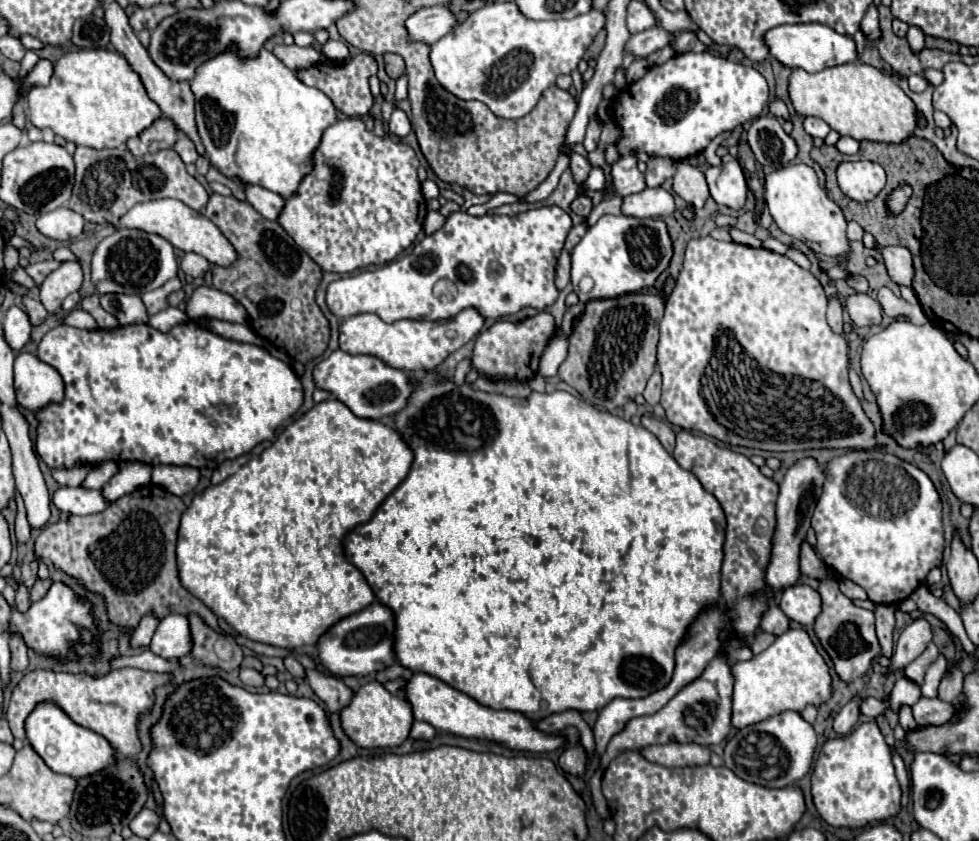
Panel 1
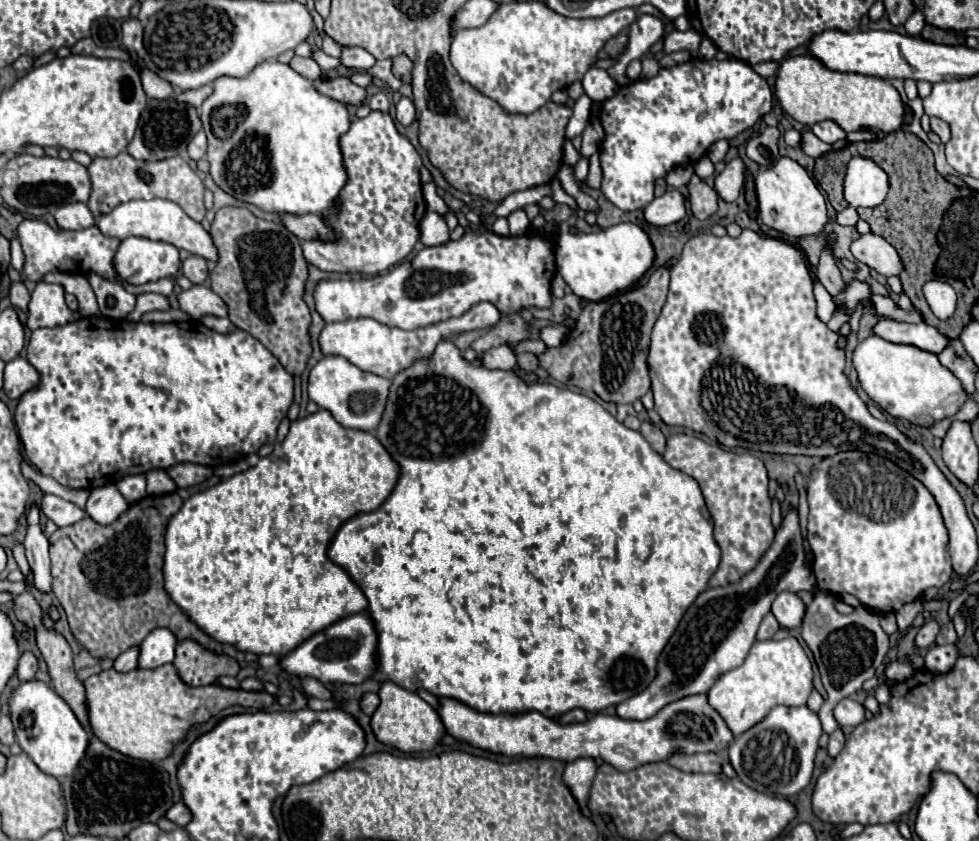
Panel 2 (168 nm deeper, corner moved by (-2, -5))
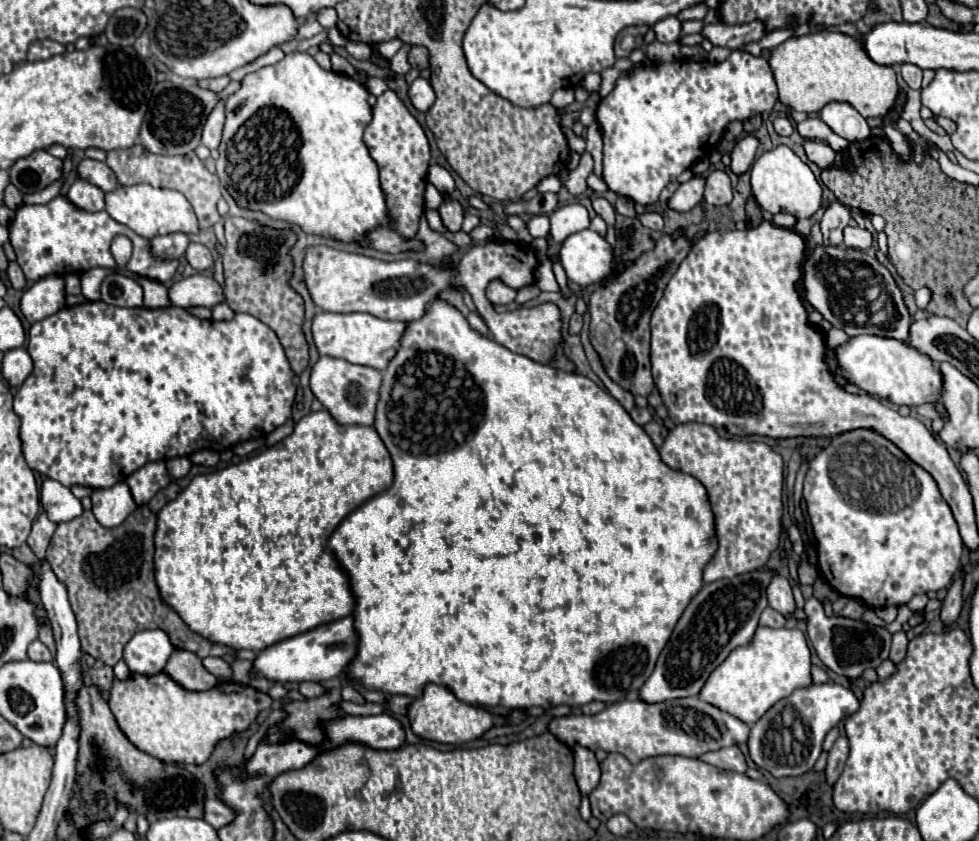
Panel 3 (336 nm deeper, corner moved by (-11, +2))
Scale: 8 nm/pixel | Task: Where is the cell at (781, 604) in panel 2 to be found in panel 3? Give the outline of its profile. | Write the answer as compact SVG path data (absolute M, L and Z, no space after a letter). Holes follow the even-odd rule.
M773 575L771 583L767 587L767 601L769 601L769 607L773 607L775 611L783 613L785 617L795 611L791 585L783 575Z

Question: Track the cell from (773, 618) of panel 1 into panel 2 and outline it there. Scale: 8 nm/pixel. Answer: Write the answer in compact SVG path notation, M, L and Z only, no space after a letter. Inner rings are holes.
M766 614L764 620L762 620L762 624L760 624L760 628L758 628L758 636L756 638L758 640L770 640L778 632L778 628L780 628L780 624L774 618L774 614Z

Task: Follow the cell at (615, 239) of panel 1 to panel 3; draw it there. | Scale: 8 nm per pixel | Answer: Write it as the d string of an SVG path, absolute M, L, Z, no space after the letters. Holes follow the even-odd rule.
M591 229L569 235L561 245L559 257L567 277L579 287L593 285L611 273L613 251L609 243Z

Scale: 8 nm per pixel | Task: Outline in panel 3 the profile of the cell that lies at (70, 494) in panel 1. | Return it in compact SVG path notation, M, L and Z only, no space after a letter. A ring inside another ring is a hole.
M53 479L43 481L39 499L49 521L53 523L65 523L79 517L79 513L83 513L81 501L71 493L71 489Z

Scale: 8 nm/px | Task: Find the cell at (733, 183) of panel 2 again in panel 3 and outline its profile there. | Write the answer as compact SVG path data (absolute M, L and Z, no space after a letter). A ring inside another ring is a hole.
M747 135L743 139L739 139L731 151L731 169L733 173L741 175L745 173L751 163L755 161L755 151L759 147L759 139L755 135Z

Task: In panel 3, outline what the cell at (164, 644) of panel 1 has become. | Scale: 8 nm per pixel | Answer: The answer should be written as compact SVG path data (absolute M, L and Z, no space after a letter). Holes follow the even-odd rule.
M161 629L139 631L123 647L123 661L127 663L131 673L155 675L163 671L171 653L173 645L171 641L167 641L167 633L163 633Z

